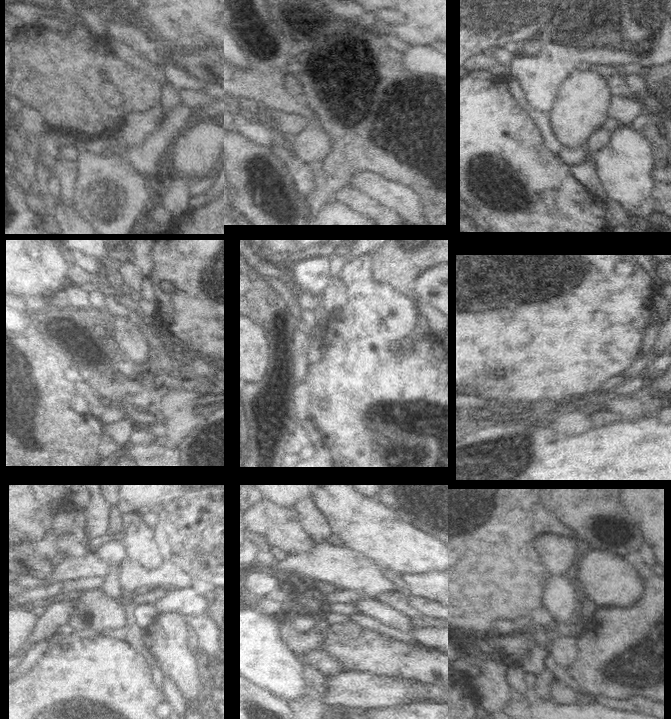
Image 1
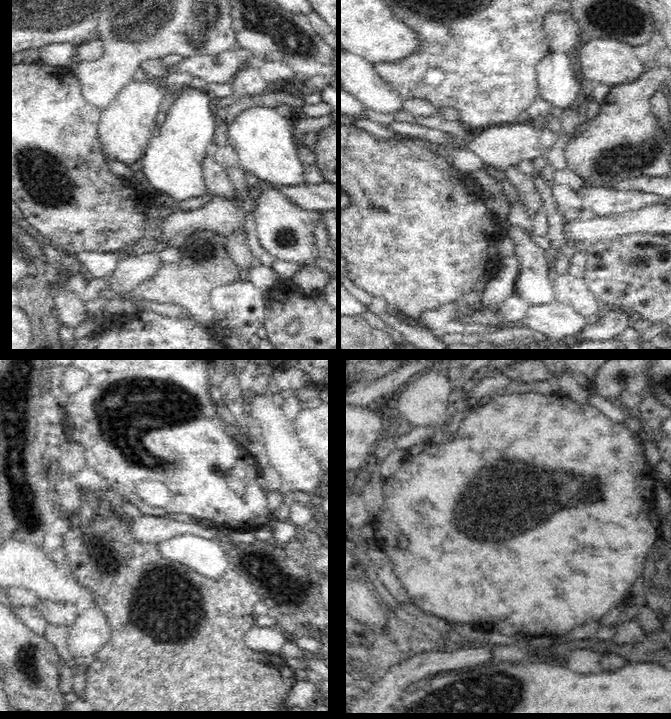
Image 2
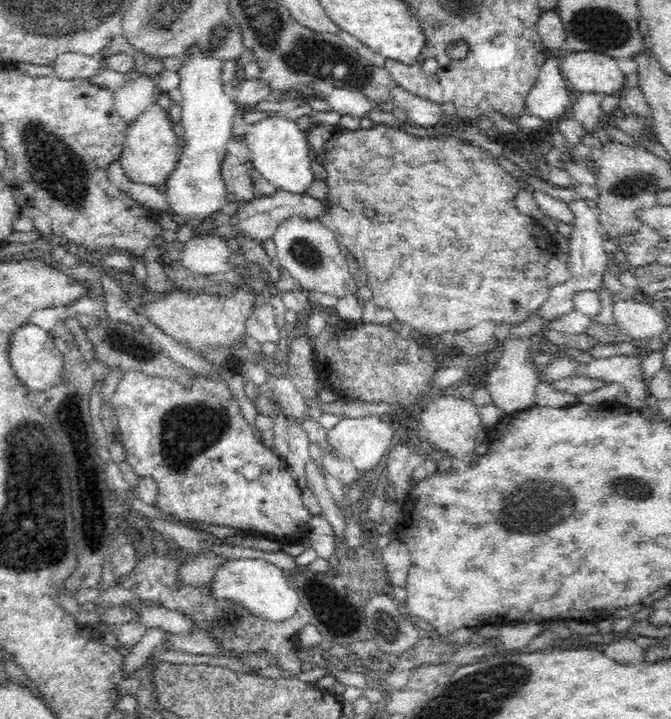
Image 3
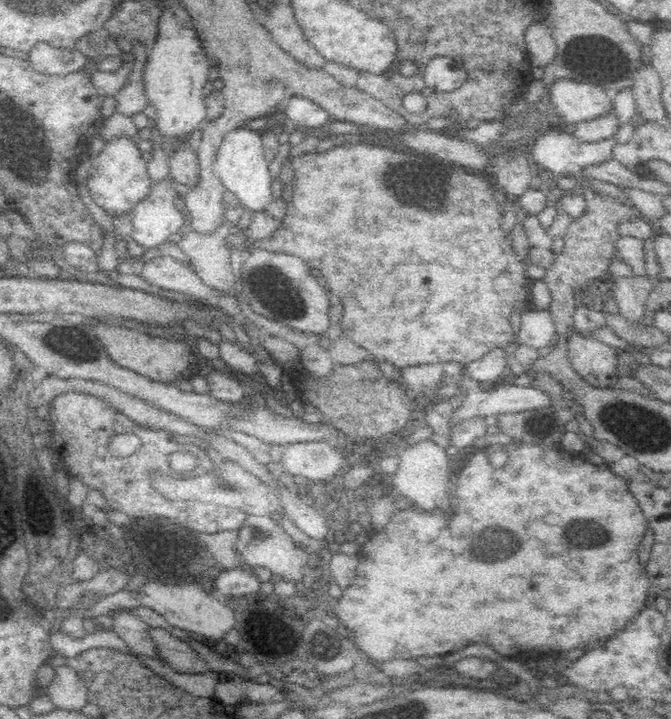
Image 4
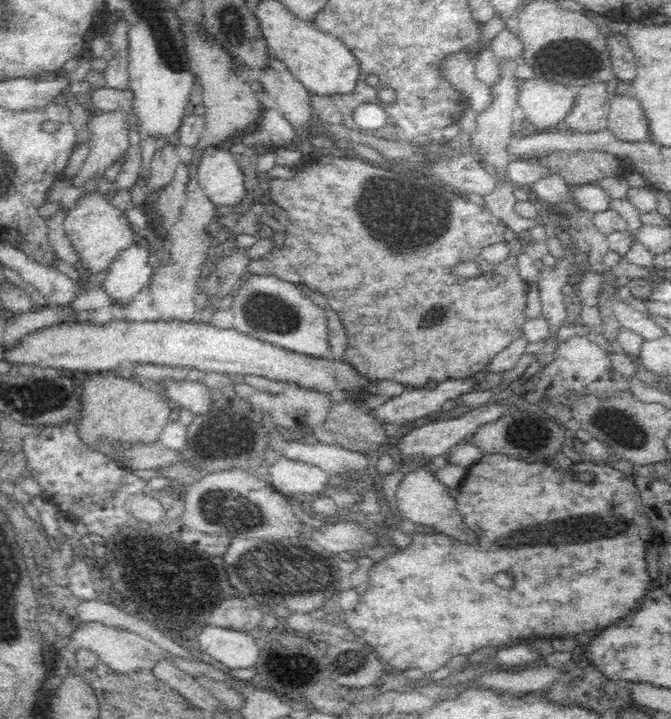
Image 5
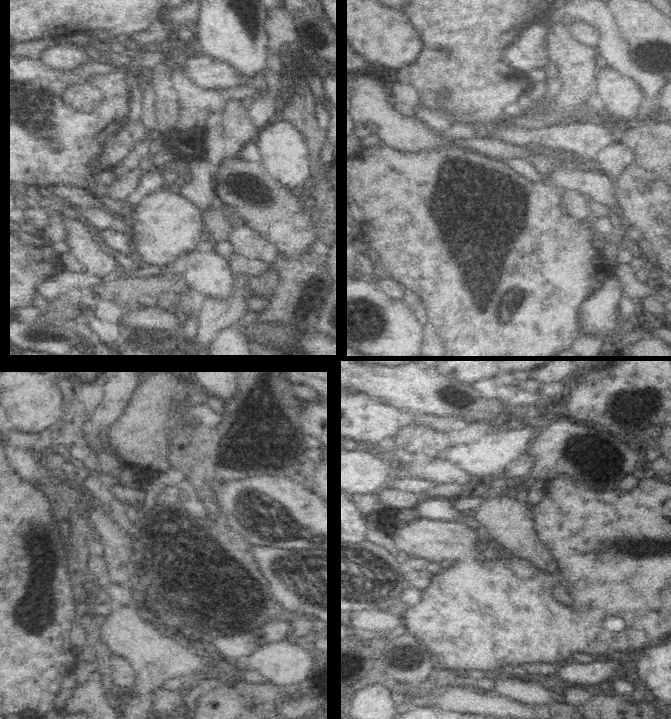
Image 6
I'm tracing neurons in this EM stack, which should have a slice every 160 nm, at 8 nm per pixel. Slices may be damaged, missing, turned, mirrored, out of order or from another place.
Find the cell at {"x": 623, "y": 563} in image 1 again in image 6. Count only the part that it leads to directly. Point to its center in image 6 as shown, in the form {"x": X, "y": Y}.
{"x": 622, "y": 96}

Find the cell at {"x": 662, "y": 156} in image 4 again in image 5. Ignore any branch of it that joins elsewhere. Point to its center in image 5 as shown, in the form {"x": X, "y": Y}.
{"x": 627, "y": 122}

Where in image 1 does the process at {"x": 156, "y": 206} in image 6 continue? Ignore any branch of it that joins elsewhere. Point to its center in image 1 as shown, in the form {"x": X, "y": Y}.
{"x": 583, "y": 100}

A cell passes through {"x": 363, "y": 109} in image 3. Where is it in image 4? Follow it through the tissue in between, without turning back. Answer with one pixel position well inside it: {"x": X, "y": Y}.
{"x": 307, "y": 115}

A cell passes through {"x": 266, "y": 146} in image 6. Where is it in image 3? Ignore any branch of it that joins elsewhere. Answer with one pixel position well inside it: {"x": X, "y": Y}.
{"x": 278, "y": 147}

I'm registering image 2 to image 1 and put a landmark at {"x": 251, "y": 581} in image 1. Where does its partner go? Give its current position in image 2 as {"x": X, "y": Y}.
{"x": 259, "y": 82}

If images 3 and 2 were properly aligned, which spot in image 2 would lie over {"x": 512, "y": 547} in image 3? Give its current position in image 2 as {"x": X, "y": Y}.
{"x": 488, "y": 554}

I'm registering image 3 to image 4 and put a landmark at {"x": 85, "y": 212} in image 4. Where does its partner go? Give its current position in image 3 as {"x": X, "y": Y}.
{"x": 117, "y": 205}

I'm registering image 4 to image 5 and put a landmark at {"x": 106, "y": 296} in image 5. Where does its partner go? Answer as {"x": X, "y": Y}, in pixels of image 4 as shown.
{"x": 124, "y": 263}

